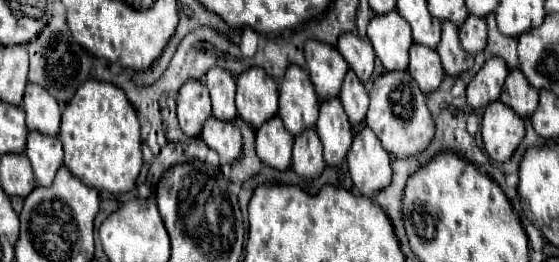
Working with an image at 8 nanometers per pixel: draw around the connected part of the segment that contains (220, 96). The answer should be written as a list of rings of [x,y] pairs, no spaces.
[[[212,67],[206,73],[206,87],[212,97],[214,117],[218,117],[220,121],[234,121],[238,115],[236,115],[236,107],[234,107],[236,83],[234,83],[232,73],[228,73],[226,69],[220,69],[220,67]]]

